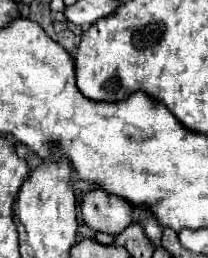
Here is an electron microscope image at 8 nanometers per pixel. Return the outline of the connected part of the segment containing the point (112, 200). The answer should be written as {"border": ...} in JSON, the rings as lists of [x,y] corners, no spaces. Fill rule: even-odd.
{"border":[[[88,190],[82,194],[82,220],[94,232],[120,234],[132,224],[132,206],[128,200],[106,190]]]}

